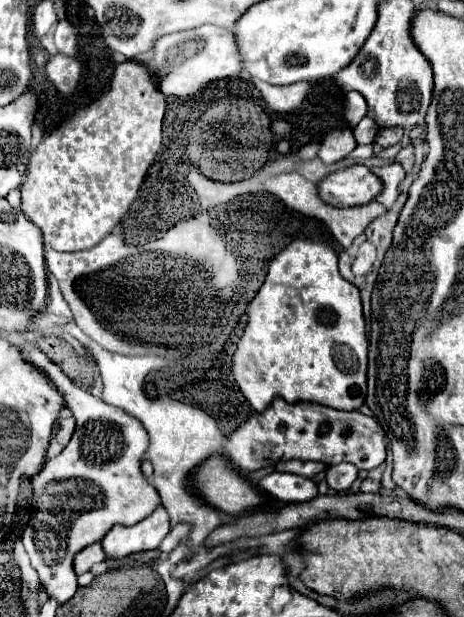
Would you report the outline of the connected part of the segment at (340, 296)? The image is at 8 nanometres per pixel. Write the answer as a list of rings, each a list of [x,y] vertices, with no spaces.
[[[295,239],[291,241],[279,255],[273,257],[271,265],[269,265],[269,273],[263,283],[263,287],[259,289],[259,293],[255,295],[255,299],[249,303],[247,309],[249,315],[249,323],[245,327],[245,333],[237,345],[237,351],[233,355],[233,377],[239,385],[239,389],[243,391],[243,395],[247,397],[247,401],[251,403],[251,407],[261,413],[265,411],[275,395],[281,395],[283,399],[297,403],[297,401],[315,401],[315,403],[323,403],[327,407],[333,409],[343,409],[343,411],[355,411],[365,403],[365,393],[367,393],[367,337],[365,337],[365,319],[363,319],[363,309],[361,309],[361,297],[359,291],[353,283],[345,281],[341,277],[338,268],[338,255],[326,243],[315,243],[309,239]]]

